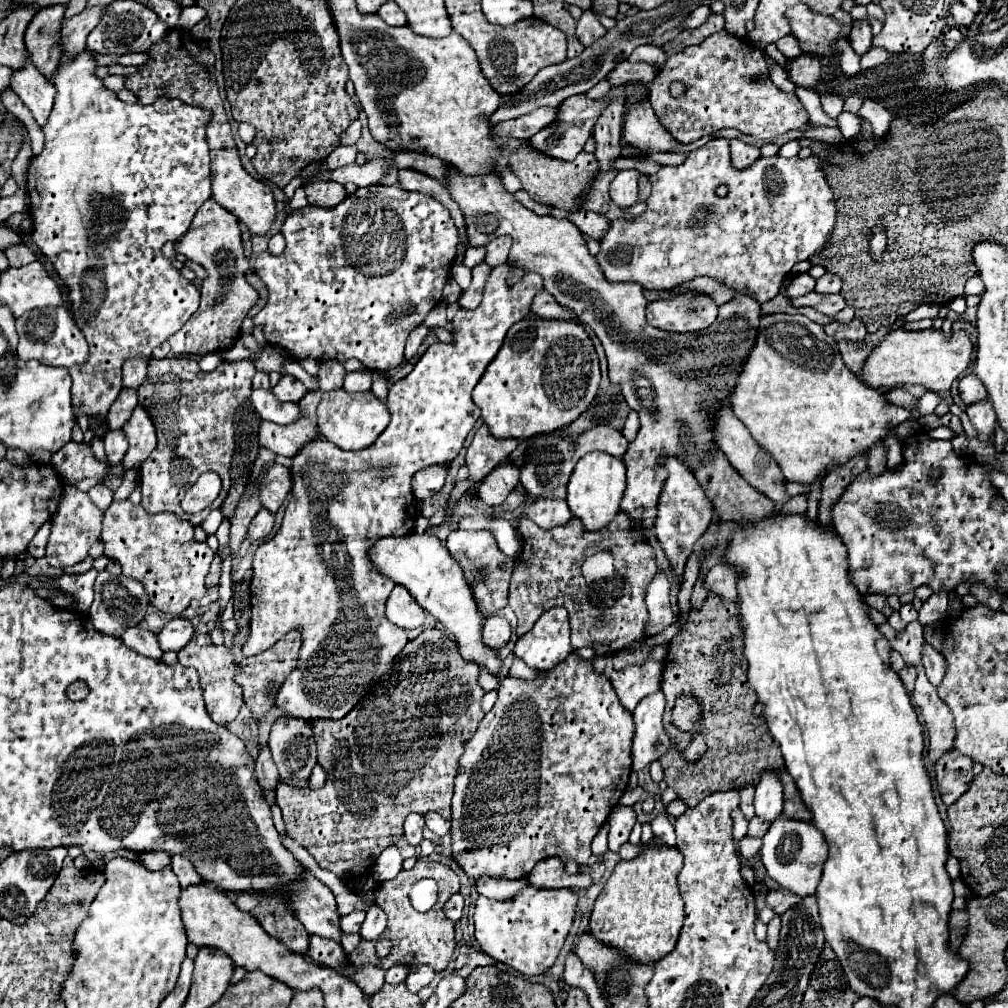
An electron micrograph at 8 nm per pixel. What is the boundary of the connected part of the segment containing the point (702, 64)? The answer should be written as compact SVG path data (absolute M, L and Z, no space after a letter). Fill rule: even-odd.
M726 31L710 35L700 45L668 57L658 77L650 83L650 103L660 123L680 143L692 143L704 135L734 127L758 139L774 139L788 129L800 129L808 121L808 113L796 95L782 93L768 77L768 65L760 49ZM672 81L682 81L686 93L674 99L668 93Z

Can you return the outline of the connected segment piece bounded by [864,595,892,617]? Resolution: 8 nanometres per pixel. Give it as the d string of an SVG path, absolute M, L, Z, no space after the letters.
M866 595L864 601L866 601L870 607L882 611L886 617L892 615L892 609L890 609L890 605L888 605L888 597L884 597L884 595Z

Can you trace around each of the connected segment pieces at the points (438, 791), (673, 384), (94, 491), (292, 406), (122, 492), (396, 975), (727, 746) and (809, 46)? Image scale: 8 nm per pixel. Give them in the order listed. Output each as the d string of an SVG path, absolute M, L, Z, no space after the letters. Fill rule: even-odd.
M424 629L416 639L406 643L394 663L396 665L384 675L384 679L402 679L402 695L406 695L406 715L402 715L402 719L410 719L410 727L402 731L402 739L394 739L394 727L390 727L390 723L374 721L374 707L366 711L366 707L356 705L338 721L316 719L312 729L318 745L318 763L328 773L326 785L322 789L300 789L278 783L276 787L276 803L280 805L284 817L286 835L306 847L322 869L328 869L338 877L366 859L376 859L382 849L394 843L392 839L402 833L404 817L410 811L422 815L436 811L444 819L452 817L450 799L458 759L466 741L472 739L478 723L484 717L480 711L484 691L478 685L478 665L466 663L458 651L458 645L442 631ZM412 775L418 777L418 785L412 783Z
M448 165L444 185L462 209L468 243L472 247L488 245L500 235L510 235L514 245L508 264L542 275L546 291L560 305L570 307L580 323L588 323L604 343L610 381L620 387L630 409L640 415L642 425L638 437L622 457L628 469L628 487L620 507L638 525L654 525L656 501L666 479L666 471L660 469L662 459L680 455L688 465L694 463L694 459L688 459L680 447L680 423L688 423L694 443L702 453L714 445L710 433L710 409L718 403L730 405L728 395L736 383L740 365L756 339L760 303L750 293L736 291L728 303L718 307L718 319L700 333L670 333L656 329L648 325L644 317L644 307L648 303L644 287L638 287L638 283L606 281L596 257L590 255L580 229L568 219L540 217L526 209L506 191L498 171L488 171L486 175L462 175L462 171Z
M98 483L98 485L92 487L92 489L88 489L86 495L88 495L90 501L92 501L98 509L102 509L102 511L106 511L108 505L112 503L112 491L110 491L106 485L102 485L102 483Z
M254 391L250 399L260 417L266 421L274 421L278 425L290 425L296 419L300 419L302 411L298 403L282 403L274 395L270 395L270 391Z
M126 471L124 473L124 479L122 479L122 485L114 491L114 501L122 501L122 499L128 499L128 495L140 487L140 471Z
M396 963L392 965L388 971L386 971L386 983L400 983L406 979L406 975L410 973L410 969L402 963Z
M710 593L700 609L690 611L686 625L670 641L662 673L662 691L666 695L664 729L670 737L670 751L666 751L666 755L660 759L664 781L678 793L680 799L686 801L688 807L694 807L714 791L740 791L746 785L756 787L764 773L762 767L768 767L776 773L780 783L784 783L782 815L788 819L810 821L812 815L806 811L796 783L784 769L784 759L778 745L770 737L764 719L752 713L752 707L758 699L746 683L746 659L742 655L742 633L736 615L738 611L734 601L726 601ZM680 693L692 693L702 701L704 723L700 735L706 739L708 749L706 755L694 763L688 763L682 755L682 749L686 749L692 739L668 723L668 709L674 705L674 699Z
M798 3L786 11L792 25L792 35L800 41L804 53L832 55L832 43L838 39L838 21L834 17L824 17L812 13L806 5Z

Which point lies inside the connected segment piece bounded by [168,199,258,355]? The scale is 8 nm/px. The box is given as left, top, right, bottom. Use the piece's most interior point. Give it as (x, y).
(213, 240)

